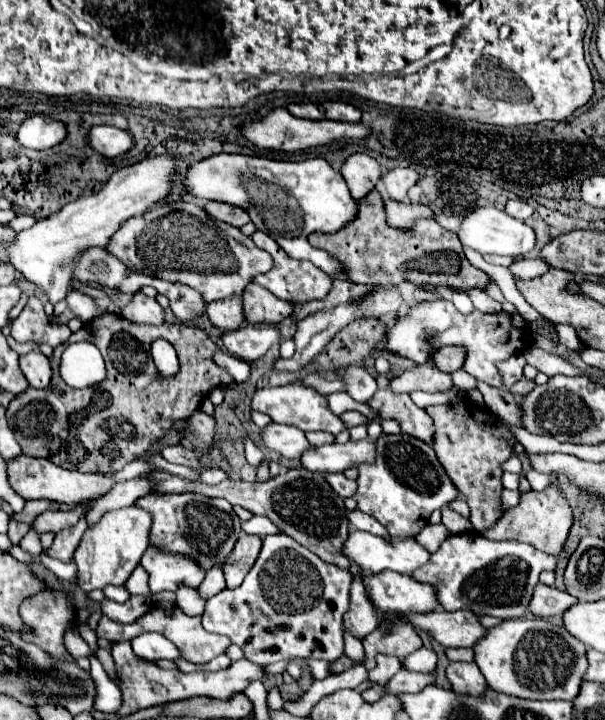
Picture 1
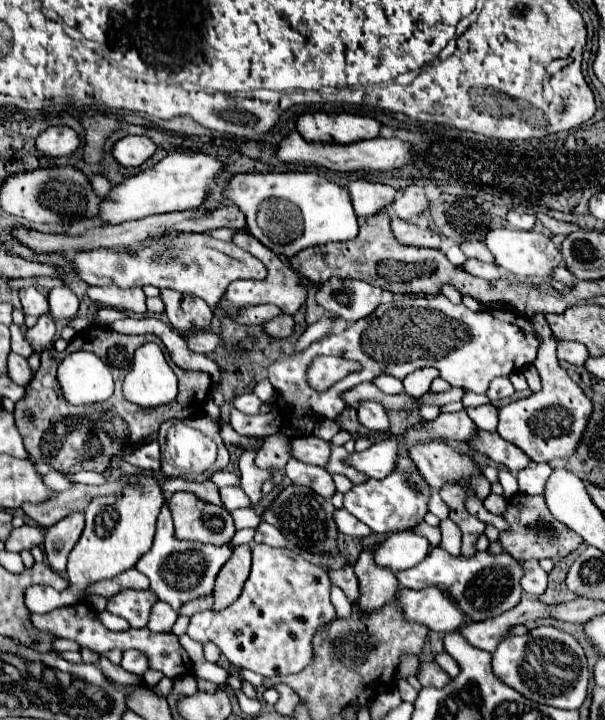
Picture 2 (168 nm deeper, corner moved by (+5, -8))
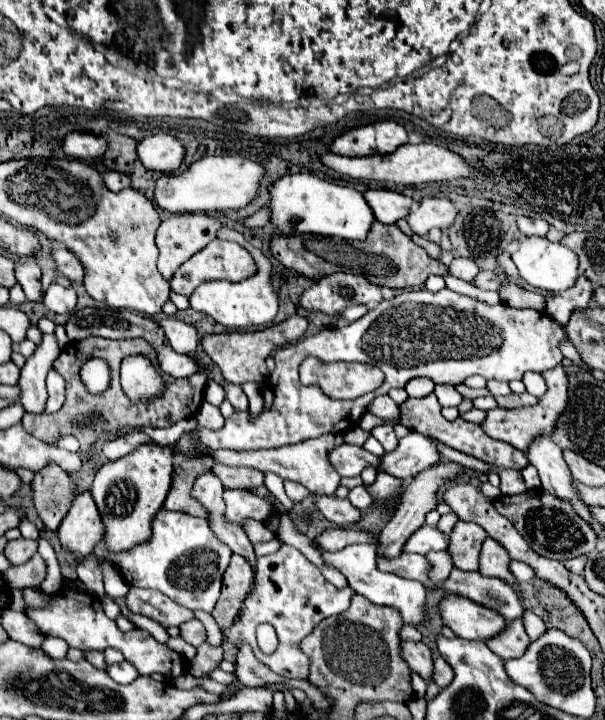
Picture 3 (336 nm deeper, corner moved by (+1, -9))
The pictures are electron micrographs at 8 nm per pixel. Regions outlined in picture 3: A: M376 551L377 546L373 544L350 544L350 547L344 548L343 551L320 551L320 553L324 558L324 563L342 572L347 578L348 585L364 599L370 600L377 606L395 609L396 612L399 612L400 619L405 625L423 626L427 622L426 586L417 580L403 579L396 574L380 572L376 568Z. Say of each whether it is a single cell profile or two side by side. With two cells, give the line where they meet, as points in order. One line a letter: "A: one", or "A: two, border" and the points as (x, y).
A: one

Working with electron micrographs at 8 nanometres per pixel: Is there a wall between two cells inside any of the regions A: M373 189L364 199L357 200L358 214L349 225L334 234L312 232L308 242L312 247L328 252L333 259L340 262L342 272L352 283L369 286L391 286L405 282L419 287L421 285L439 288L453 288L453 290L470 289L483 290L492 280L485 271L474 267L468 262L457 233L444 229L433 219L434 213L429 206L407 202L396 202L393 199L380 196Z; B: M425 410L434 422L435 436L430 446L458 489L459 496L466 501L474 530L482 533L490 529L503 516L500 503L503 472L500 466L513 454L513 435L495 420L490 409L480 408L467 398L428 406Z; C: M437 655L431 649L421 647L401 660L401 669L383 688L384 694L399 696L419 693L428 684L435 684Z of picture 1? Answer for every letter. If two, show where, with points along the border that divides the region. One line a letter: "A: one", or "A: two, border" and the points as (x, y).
A: two, border (383, 199), (386, 221), (394, 228), (409, 230), (420, 218), (432, 219)
B: one
C: two, border (401, 668), (423, 673), (434, 672)

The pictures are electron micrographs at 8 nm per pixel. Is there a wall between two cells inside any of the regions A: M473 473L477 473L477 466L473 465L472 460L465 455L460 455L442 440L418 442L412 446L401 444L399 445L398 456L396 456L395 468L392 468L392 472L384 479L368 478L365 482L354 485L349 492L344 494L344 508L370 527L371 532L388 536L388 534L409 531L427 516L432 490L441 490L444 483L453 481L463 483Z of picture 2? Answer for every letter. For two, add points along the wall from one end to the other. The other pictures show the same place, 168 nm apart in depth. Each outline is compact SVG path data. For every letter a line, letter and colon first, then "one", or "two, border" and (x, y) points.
A: two, border (407, 446), (408, 456), (425, 479), (425, 482), (432, 489)

